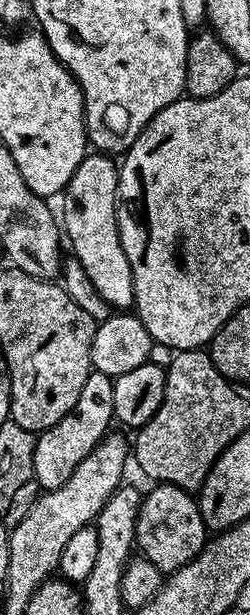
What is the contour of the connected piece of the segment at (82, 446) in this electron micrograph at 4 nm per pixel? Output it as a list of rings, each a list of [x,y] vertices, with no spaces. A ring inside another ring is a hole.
[[[91,371],[82,386],[82,394],[78,394],[78,402],[74,402],[71,410],[54,426],[36,436],[34,446],[35,481],[41,489],[57,488],[66,483],[70,474],[78,470],[78,462],[90,454],[97,444],[104,439],[109,431],[108,423],[114,417],[114,386],[113,377],[98,371]],[[108,428],[108,429],[107,429]]]

